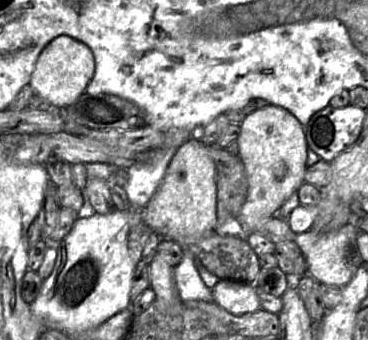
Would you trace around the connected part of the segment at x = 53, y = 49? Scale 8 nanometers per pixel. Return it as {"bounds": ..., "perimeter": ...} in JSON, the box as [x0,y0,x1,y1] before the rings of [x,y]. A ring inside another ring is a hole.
{"bounds":[30,35,95,108],"perimeter":[[[68,35],[54,38],[39,55],[31,75],[30,86],[34,95],[46,99],[52,106],[66,108],[75,103],[92,80],[95,73],[93,52],[85,43]]]}

